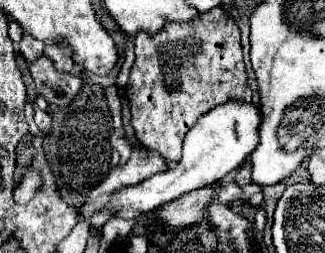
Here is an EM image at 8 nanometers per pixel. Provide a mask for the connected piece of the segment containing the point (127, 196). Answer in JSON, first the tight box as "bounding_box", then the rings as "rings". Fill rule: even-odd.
{"bounding_box":[89,99,261,237],"rings":[[[231,99],[229,103],[211,109],[185,135],[181,161],[173,169],[167,169],[165,173],[157,173],[137,185],[115,191],[109,203],[101,211],[95,211],[95,215],[89,219],[89,235],[101,237],[103,225],[113,217],[137,219],[139,215],[149,213],[189,191],[219,183],[225,175],[237,171],[247,161],[251,151],[259,145],[259,125],[261,125],[259,105],[245,103],[241,99]]]}

